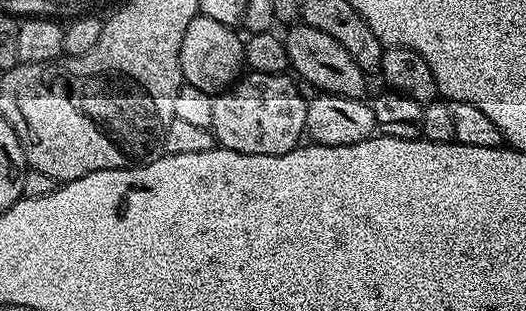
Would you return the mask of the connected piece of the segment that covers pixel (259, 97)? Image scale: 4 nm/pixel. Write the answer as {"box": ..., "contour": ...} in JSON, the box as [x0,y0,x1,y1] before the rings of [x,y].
{"box":[211,72,306,155],"contour":[[[247,72],[241,79],[234,81],[225,91],[214,97],[212,107],[211,131],[214,140],[221,148],[231,149],[244,155],[284,155],[288,151],[299,148],[306,133],[306,103],[300,90],[294,86],[295,78],[286,73]]]}

